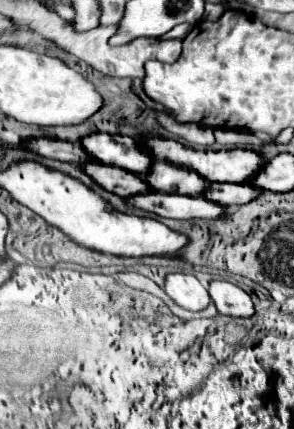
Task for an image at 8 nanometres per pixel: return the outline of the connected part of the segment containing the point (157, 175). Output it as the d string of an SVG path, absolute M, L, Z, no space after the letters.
M156 161L146 181L152 185L154 191L180 193L180 195L192 195L192 197L202 195L210 187L210 181L204 179L200 173L186 167L170 165L166 161Z

